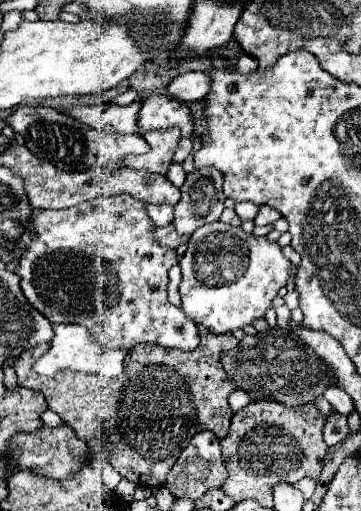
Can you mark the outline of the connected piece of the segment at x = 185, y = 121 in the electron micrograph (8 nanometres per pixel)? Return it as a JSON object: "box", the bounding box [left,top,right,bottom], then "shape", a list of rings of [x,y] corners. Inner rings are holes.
{"box":[139,95,195,137],"shape":[[[169,95],[145,97],[139,123],[141,123],[139,135],[151,129],[169,129],[169,127],[179,127],[181,137],[191,137],[195,131],[195,121],[193,121],[189,105]]]}

